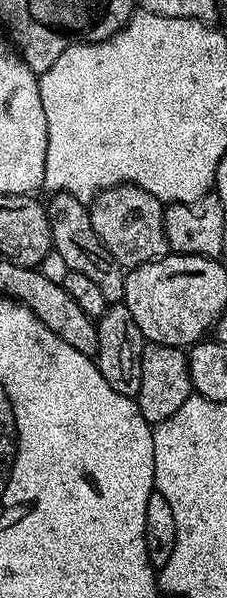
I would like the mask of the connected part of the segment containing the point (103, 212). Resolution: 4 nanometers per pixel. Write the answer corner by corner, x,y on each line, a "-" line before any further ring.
122,184
103,190
89,206
91,224
99,232
99,240
117,259
123,268
141,266
170,253
168,236
165,234
166,207
151,192
136,184

